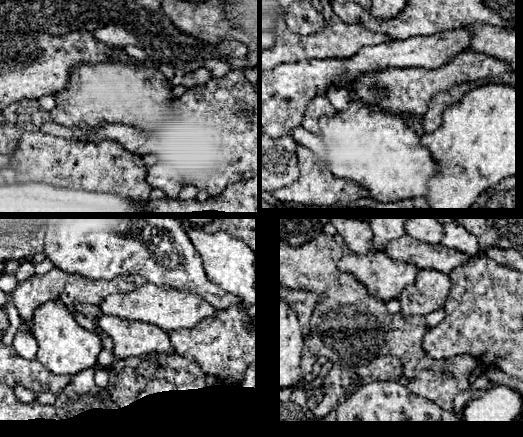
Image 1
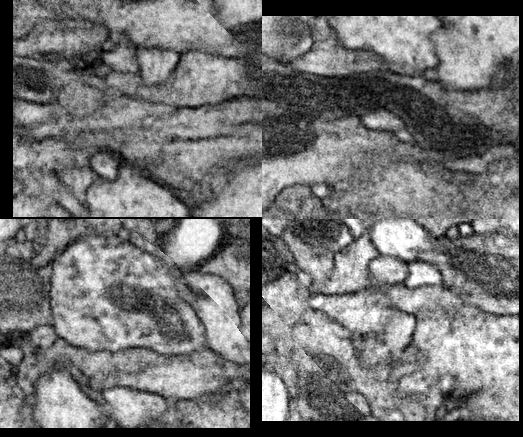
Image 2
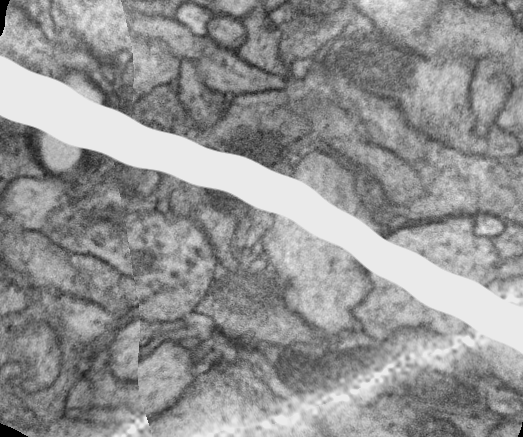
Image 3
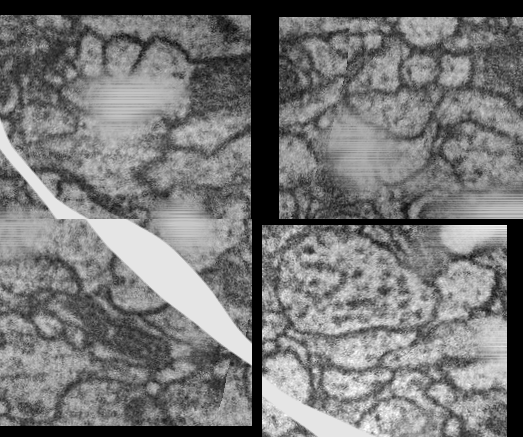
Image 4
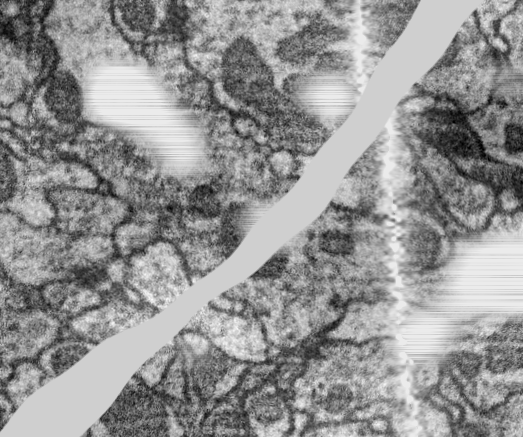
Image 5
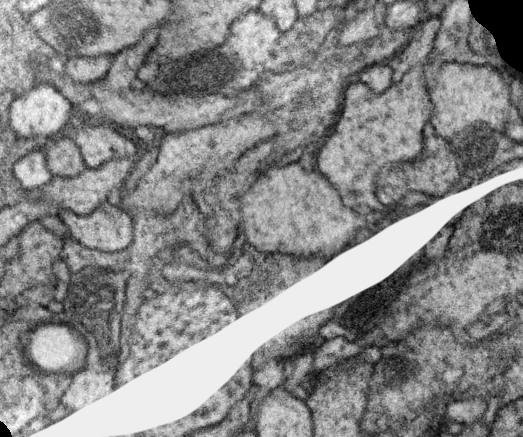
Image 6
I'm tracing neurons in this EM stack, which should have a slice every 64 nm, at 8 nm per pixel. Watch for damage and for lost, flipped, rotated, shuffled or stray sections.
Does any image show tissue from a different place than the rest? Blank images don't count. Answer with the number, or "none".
5

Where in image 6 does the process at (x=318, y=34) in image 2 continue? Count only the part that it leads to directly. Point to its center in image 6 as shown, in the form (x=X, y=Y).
(x=431, y=175)

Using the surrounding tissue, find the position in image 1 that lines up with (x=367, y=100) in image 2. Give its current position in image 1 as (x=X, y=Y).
(x=96, y=14)

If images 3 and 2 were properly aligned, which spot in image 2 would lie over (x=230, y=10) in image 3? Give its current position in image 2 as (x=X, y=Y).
(x=390, y=251)

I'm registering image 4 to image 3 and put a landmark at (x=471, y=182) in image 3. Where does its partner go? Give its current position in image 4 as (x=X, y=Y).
(x=84, y=145)

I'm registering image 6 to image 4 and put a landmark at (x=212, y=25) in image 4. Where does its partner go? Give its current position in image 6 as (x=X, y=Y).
(x=189, y=18)

